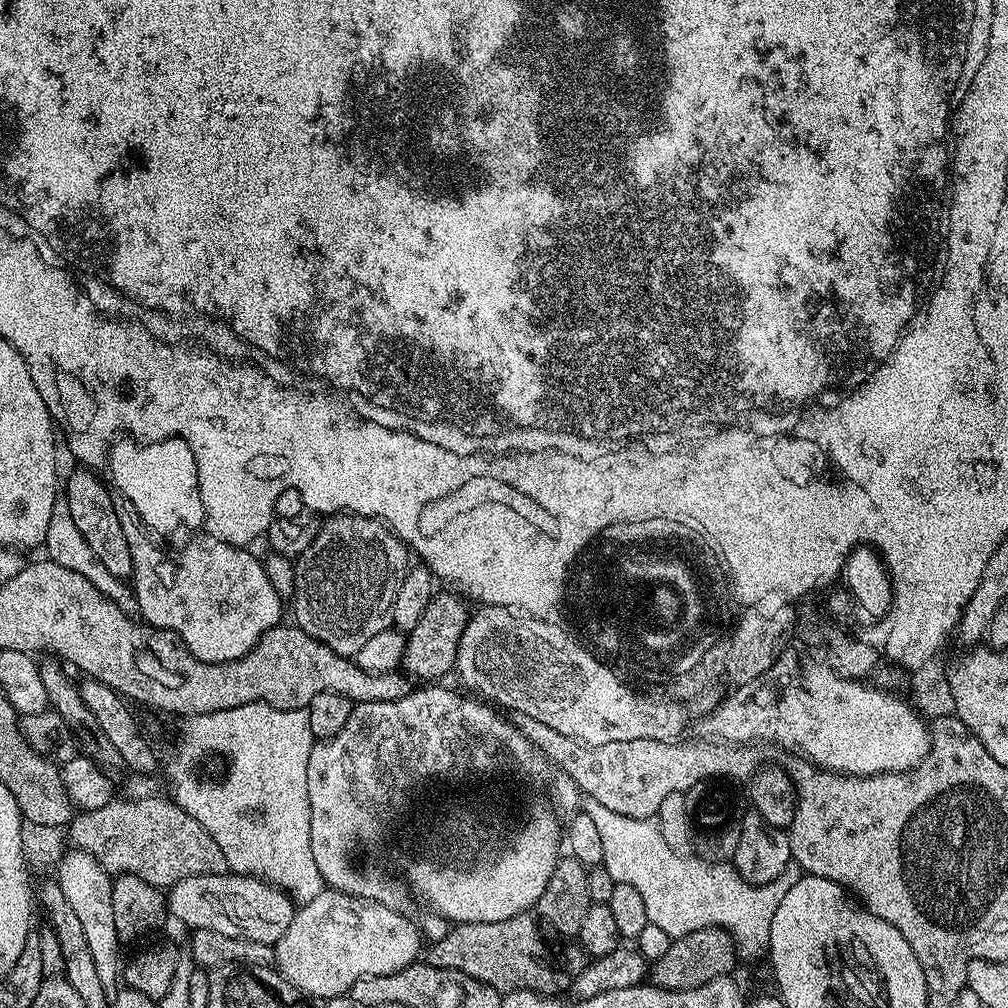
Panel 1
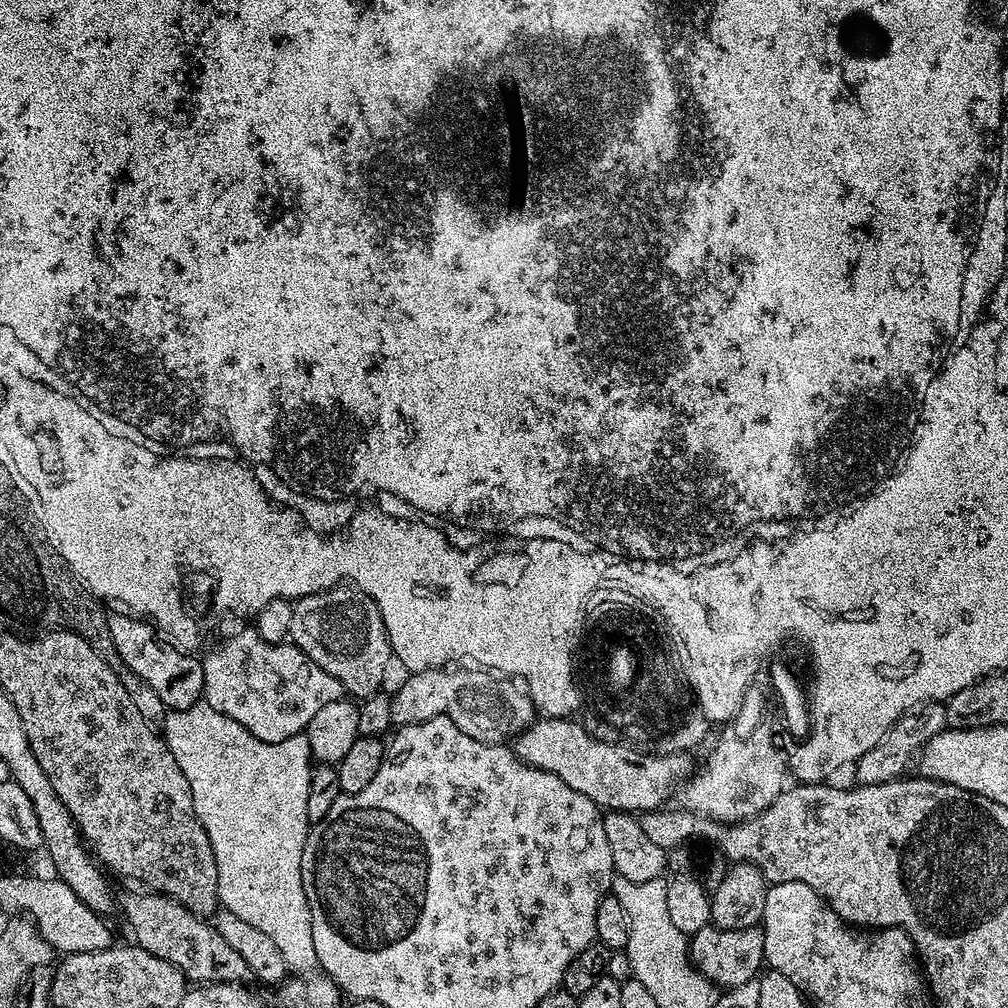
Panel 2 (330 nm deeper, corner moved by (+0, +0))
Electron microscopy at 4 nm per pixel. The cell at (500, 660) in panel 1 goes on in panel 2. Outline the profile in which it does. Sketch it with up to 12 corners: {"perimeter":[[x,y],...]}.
{"perimeter":[[484,672],[411,673],[391,723],[445,716],[483,744],[527,730],[538,709],[519,683]]}

